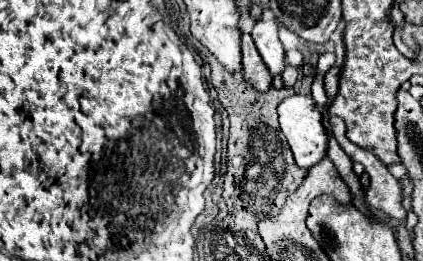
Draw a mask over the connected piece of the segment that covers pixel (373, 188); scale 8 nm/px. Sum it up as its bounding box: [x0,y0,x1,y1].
[329,117,407,219]

